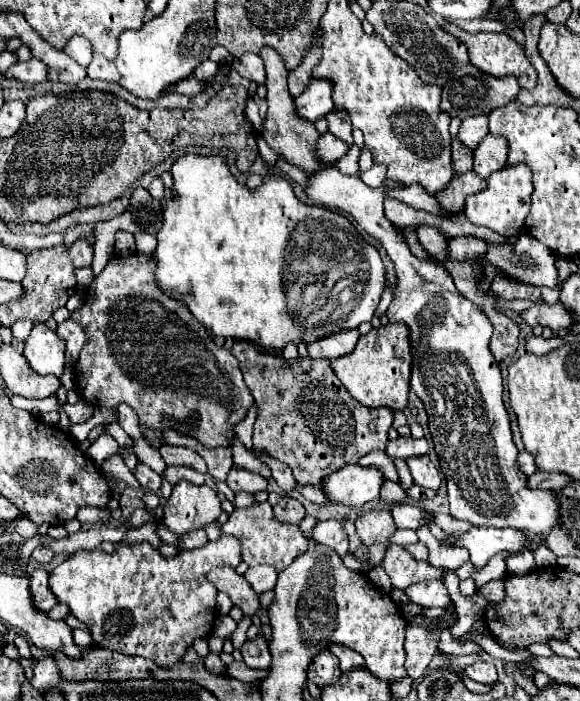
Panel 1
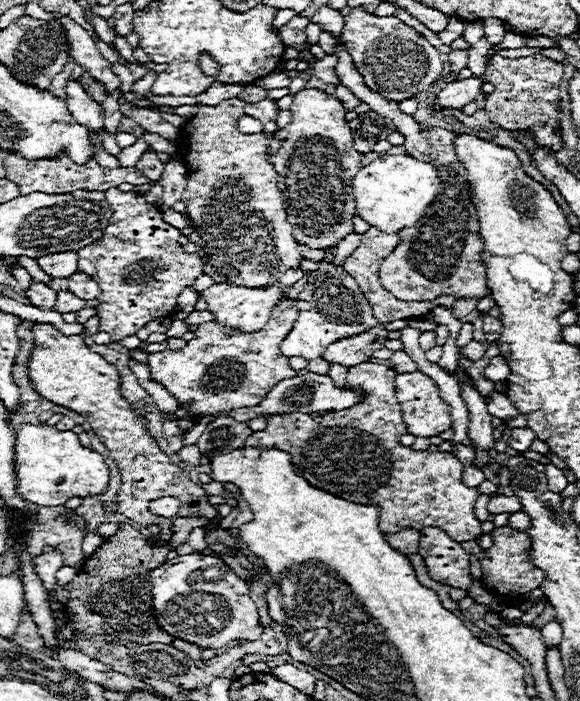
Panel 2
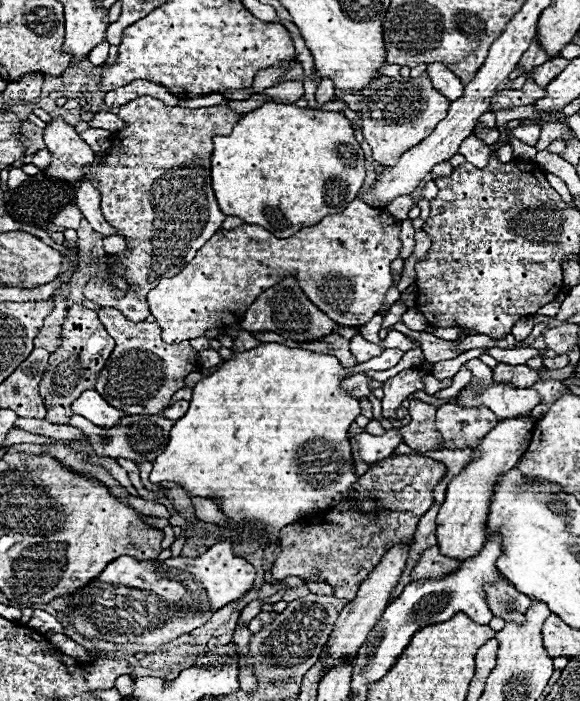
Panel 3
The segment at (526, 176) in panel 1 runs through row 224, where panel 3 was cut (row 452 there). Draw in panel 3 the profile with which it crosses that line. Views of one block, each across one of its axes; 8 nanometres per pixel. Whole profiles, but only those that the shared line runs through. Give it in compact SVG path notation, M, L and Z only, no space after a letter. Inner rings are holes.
M506 418L498 422L474 448L480 458L472 460L450 484L446 490L446 500L442 502L438 516L436 516L436 540L438 548L444 556L450 556L454 560L464 560L476 556L484 542L486 542L486 510L492 500L492 490L498 482L498 478L514 468L524 450L528 450L528 442L532 438L532 418Z

